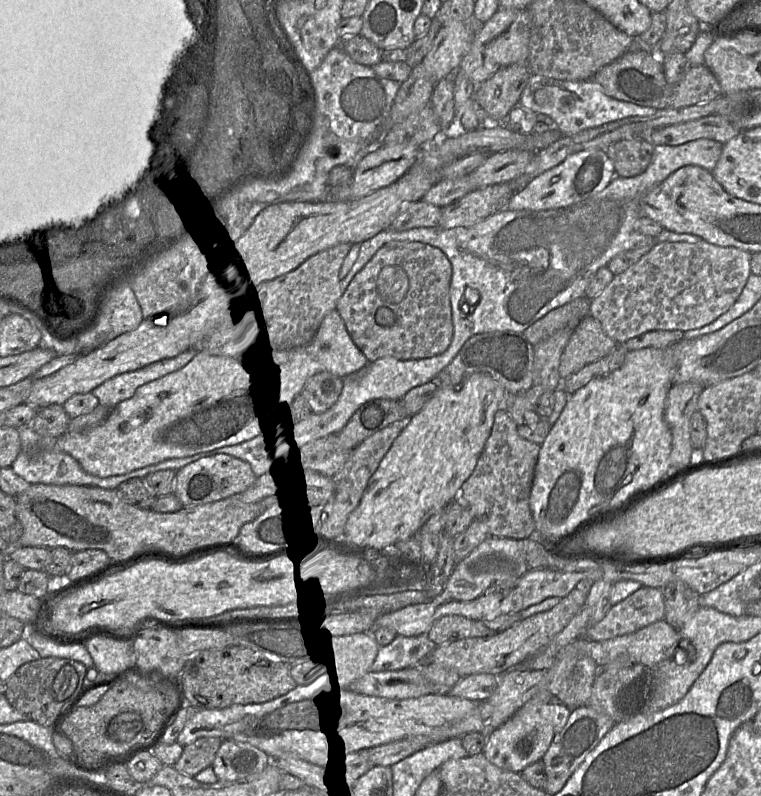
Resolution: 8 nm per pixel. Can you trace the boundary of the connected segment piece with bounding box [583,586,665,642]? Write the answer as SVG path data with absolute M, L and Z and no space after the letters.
M642 586L624 600L612 606L600 622L593 626L588 626L583 637L596 642L609 640L635 632L659 620L663 620L664 616L665 605L662 589Z

